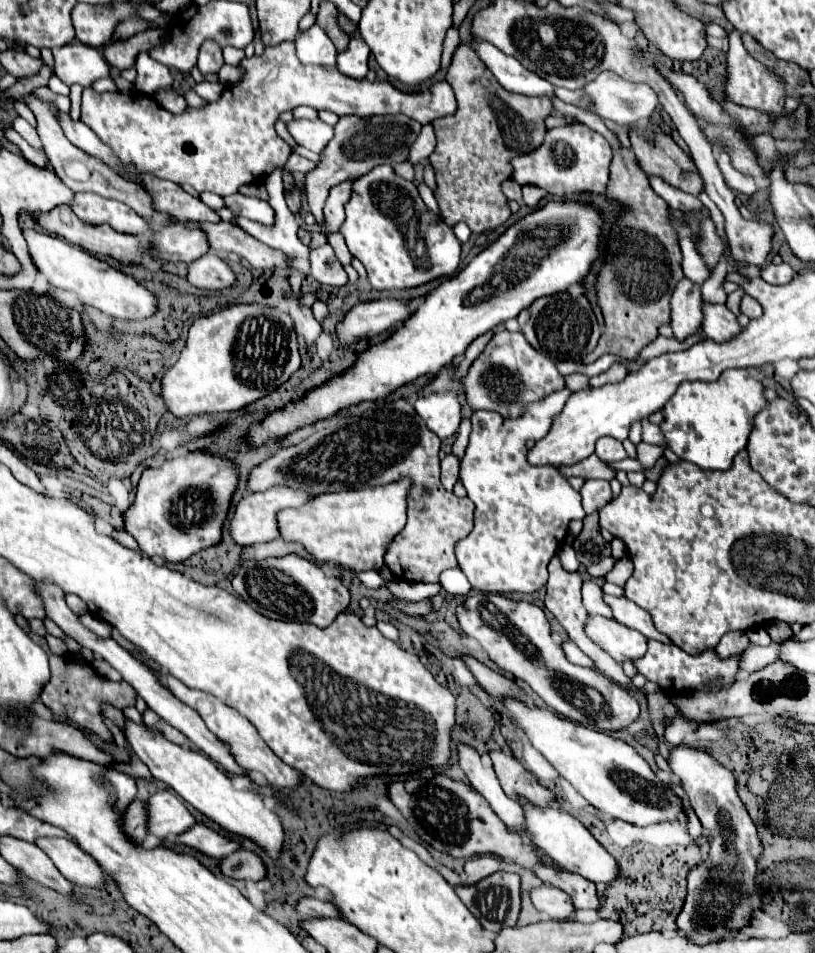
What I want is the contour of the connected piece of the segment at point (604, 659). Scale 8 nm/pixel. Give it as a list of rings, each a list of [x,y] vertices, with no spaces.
[[[553,556],[553,560],[549,562],[549,582],[547,582],[547,596],[545,596],[545,606],[547,610],[557,618],[557,622],[567,630],[569,638],[587,654],[595,660],[597,668],[609,676],[611,680],[615,680],[617,684],[621,686],[629,686],[631,680],[623,674],[623,668],[619,662],[615,662],[611,656],[607,656],[607,652],[601,652],[601,648],[597,648],[595,644],[591,644],[589,638],[585,638],[585,620],[587,620],[587,610],[581,602],[581,586],[583,586],[583,576],[579,572],[567,572],[561,562],[559,562],[559,556]]]

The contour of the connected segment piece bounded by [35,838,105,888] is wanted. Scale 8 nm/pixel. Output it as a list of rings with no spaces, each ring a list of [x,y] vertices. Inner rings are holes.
[[[37,838],[35,844],[53,860],[59,872],[77,886],[101,886],[105,874],[67,838]]]

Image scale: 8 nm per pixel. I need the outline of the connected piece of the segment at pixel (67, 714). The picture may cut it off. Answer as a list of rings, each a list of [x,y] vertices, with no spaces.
[[[49,652],[49,664],[51,664],[51,678],[41,690],[41,700],[47,708],[51,708],[55,714],[63,716],[65,720],[81,726],[83,730],[97,734],[105,742],[113,742],[111,732],[101,720],[101,704],[109,702],[117,706],[119,710],[127,706],[135,706],[135,690],[127,682],[111,682],[103,676],[99,676],[91,666],[81,666],[77,662],[71,662],[67,656],[55,656]]]

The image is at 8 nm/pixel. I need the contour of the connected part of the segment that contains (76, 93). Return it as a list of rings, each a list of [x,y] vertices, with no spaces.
[[[74,84],[70,87],[69,97],[71,100],[70,116],[73,120],[79,120],[81,105],[81,86],[79,84]]]

